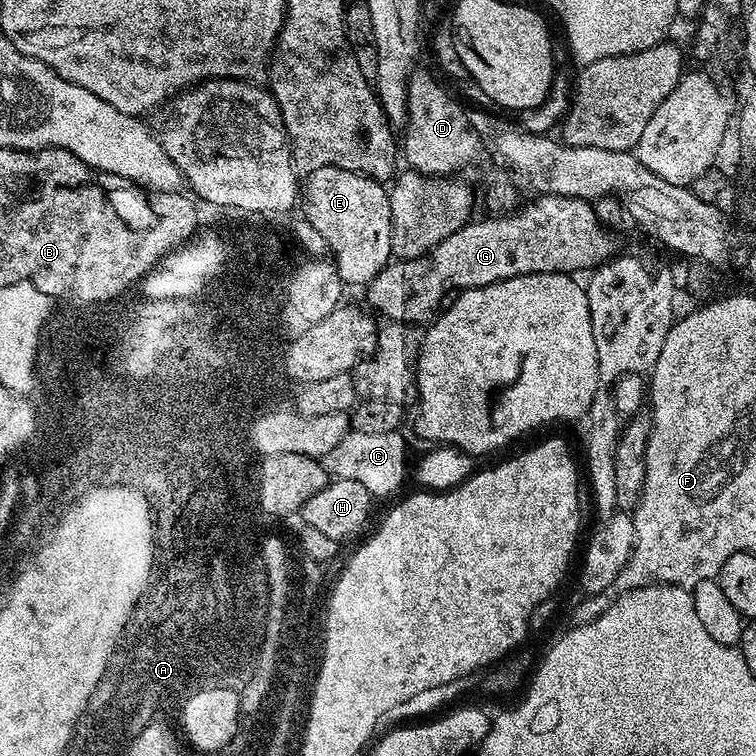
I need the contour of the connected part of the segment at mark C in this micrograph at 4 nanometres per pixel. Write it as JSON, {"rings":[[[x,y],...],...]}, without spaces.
{"rings":[[[348,430],[343,435],[342,442],[338,442],[338,446],[329,447],[322,460],[329,477],[362,482],[373,498],[388,496],[403,486],[404,475],[407,472],[409,475],[410,466],[408,470],[408,444],[400,432],[366,434]]]}

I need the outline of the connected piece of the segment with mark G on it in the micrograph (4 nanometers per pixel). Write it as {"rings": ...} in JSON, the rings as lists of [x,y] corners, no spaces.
{"rings":[[[543,194],[537,195],[535,199],[533,204],[521,203],[515,210],[508,210],[503,214],[492,214],[496,216],[490,217],[489,220],[473,219],[454,234],[450,234],[450,238],[438,242],[438,246],[434,246],[418,258],[388,263],[366,285],[369,304],[367,307],[377,313],[380,311],[388,320],[397,320],[400,326],[406,326],[402,324],[424,326],[437,315],[438,309],[445,303],[444,295],[447,292],[455,293],[457,290],[466,288],[481,288],[499,280],[535,272],[576,274],[579,273],[579,268],[595,270],[617,255],[615,238],[600,225],[600,220],[592,209],[595,207],[589,201],[579,200],[576,196]]]}

